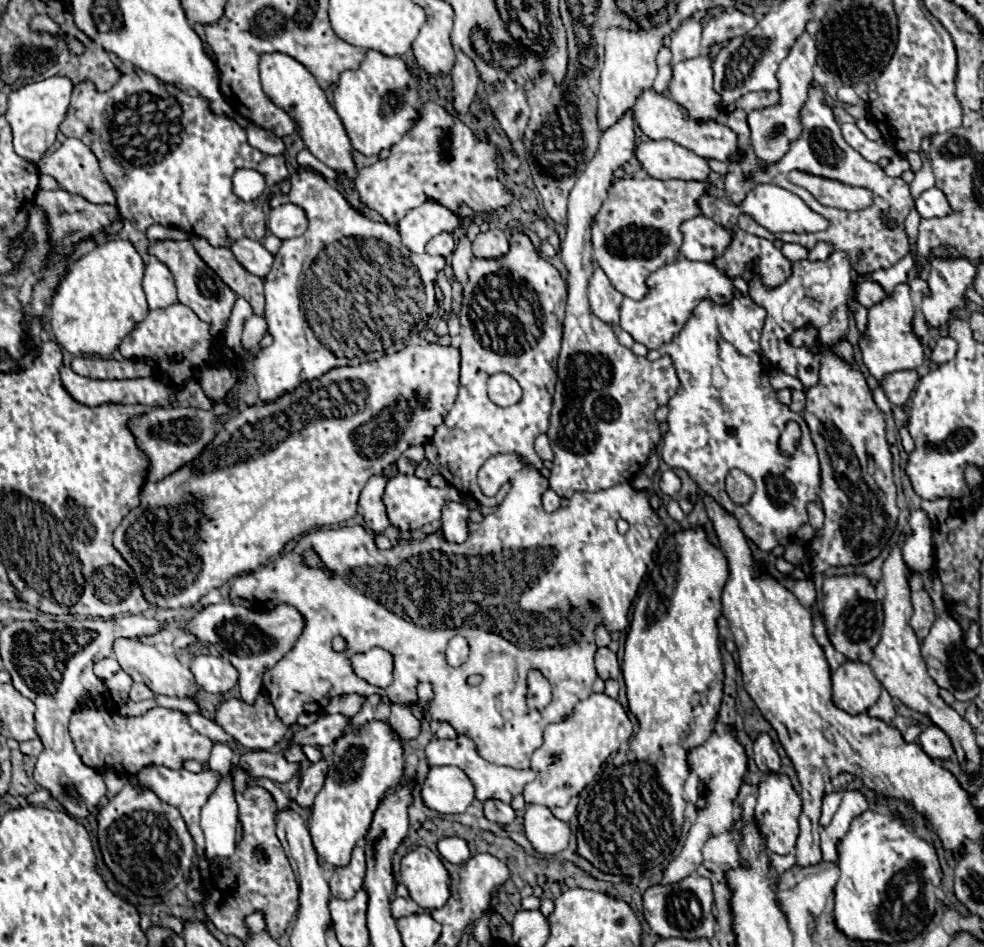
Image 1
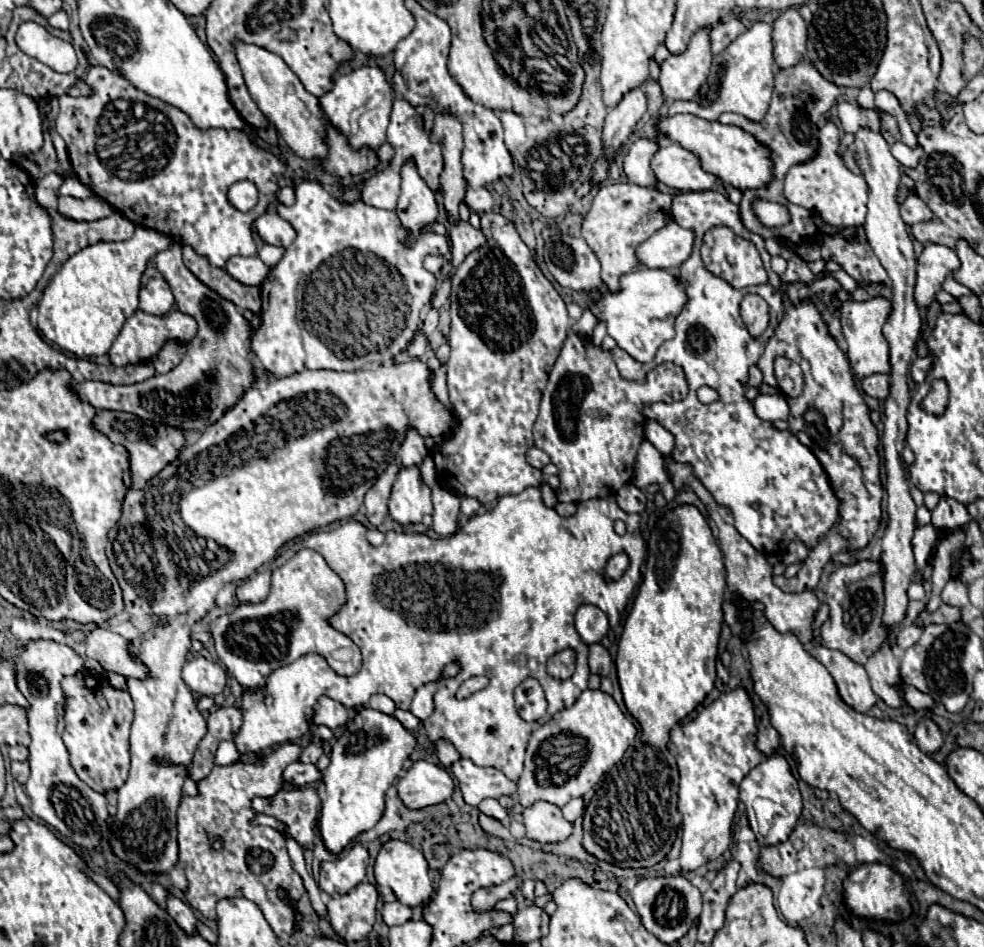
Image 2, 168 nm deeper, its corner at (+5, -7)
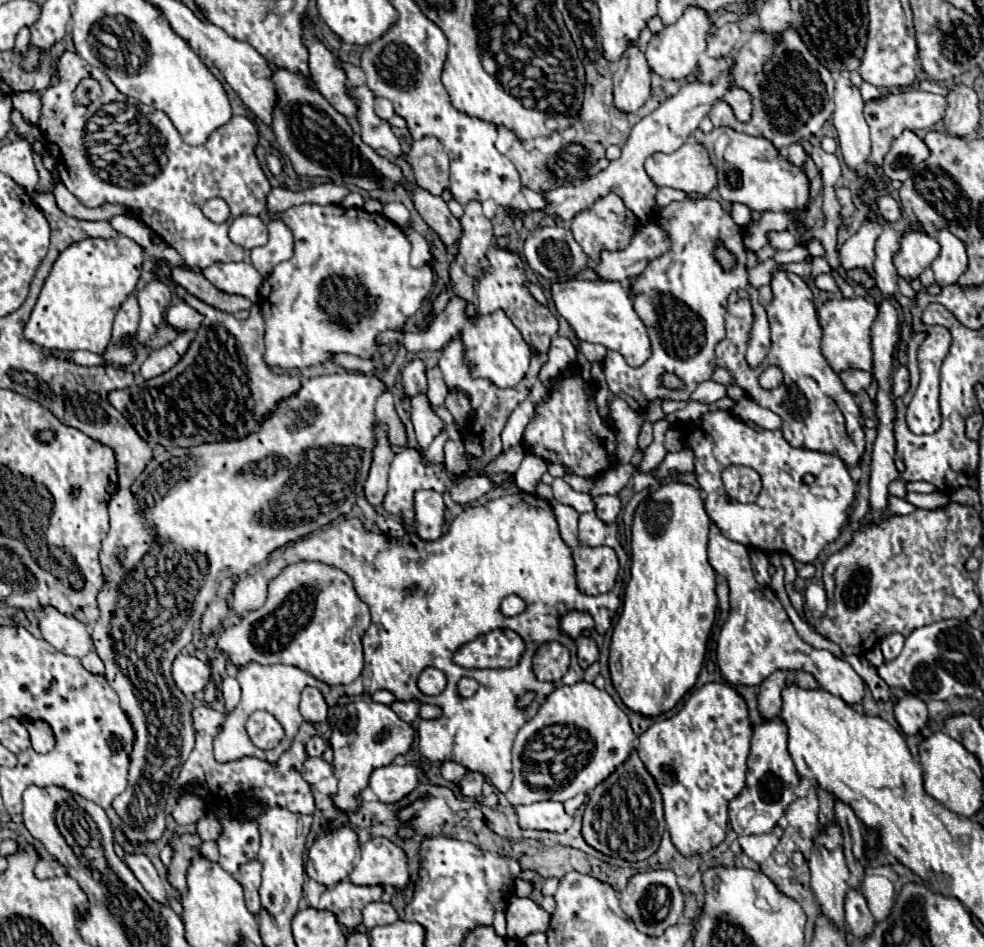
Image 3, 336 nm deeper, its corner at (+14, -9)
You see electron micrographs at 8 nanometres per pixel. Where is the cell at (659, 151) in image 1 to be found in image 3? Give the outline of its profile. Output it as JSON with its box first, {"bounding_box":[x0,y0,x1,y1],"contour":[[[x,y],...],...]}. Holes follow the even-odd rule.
{"bounding_box":[646,143,718,195],"contour":[[[684,143],[676,153],[654,153],[646,159],[646,171],[652,177],[652,181],[662,187],[672,187],[672,189],[680,189],[686,191],[688,195],[708,195],[718,179],[716,179],[716,167],[710,161],[708,149],[702,143]]]}

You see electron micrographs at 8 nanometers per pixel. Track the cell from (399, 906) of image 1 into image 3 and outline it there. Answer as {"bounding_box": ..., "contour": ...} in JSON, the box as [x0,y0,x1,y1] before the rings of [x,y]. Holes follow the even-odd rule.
{"bounding_box":[362,903,398,929],"contour":[[[368,903],[364,909],[362,909],[362,923],[366,925],[366,929],[372,929],[376,925],[388,925],[388,923],[394,923],[398,919],[394,907],[390,903]]]}

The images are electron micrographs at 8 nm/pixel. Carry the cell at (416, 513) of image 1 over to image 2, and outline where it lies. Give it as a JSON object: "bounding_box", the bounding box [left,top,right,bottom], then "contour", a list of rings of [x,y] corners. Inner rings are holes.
{"bounding_box":[389,467,433,525],"contour":[[[403,467],[397,475],[389,497],[389,515],[399,525],[421,523],[425,515],[433,513],[431,489],[421,481],[417,467]]]}

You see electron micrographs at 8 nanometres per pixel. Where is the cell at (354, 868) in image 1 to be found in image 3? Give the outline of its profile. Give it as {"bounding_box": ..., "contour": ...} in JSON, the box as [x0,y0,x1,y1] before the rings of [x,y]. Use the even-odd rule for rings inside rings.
{"bounding_box":[308,825,358,887],"contour":[[[350,825],[322,827],[308,853],[308,877],[326,887],[336,885],[350,875],[358,849],[358,837]]]}

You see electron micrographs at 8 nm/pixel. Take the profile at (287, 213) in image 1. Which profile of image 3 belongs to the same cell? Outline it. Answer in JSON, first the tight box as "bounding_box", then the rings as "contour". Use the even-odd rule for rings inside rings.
{"bounding_box":[228,215,268,249],"contour":[[[250,215],[236,217],[234,223],[230,225],[228,235],[242,249],[254,249],[254,247],[260,247],[268,241],[264,221],[260,217],[250,217]]]}

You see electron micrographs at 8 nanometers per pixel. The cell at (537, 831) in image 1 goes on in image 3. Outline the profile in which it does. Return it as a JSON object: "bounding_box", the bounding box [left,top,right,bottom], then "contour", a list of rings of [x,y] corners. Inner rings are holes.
{"bounding_box":[516,801,572,833],"contour":[[[540,801],[530,805],[516,807],[518,823],[522,829],[540,829],[562,833],[572,825],[572,815],[564,811],[564,805],[558,801]]]}

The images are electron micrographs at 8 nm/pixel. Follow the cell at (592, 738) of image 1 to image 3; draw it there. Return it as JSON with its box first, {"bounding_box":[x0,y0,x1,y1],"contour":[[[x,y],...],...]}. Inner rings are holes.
{"bounding_box":[506,681,636,807],"contour":[[[578,681],[572,687],[558,685],[540,705],[538,713],[518,731],[514,739],[514,749],[512,749],[514,781],[506,797],[514,807],[518,807],[546,799],[568,801],[578,793],[590,791],[598,783],[608,779],[616,771],[616,767],[620,767],[628,759],[634,737],[636,735],[630,727],[628,715],[616,705],[616,701],[606,691],[586,681]]]}

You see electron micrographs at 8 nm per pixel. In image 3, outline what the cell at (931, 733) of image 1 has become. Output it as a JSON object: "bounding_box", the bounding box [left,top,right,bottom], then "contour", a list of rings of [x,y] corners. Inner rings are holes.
{"bounding_box":[894,693,928,735],"contour":[[[904,693],[894,705],[894,717],[906,735],[918,733],[928,721],[928,709],[922,699],[912,693]]]}

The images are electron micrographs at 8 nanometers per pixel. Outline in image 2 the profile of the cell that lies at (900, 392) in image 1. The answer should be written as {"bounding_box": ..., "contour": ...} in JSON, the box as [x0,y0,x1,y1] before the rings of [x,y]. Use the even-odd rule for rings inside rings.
{"bounding_box":[861,375,891,401],"contour":[[[869,375],[861,381],[861,387],[869,397],[885,401],[891,393],[891,377],[889,375]]]}

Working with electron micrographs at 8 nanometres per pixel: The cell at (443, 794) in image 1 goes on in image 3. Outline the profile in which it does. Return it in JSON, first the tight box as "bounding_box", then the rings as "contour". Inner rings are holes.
{"bounding_box":[368,765,424,803],"contour":[[[386,765],[374,769],[370,775],[368,787],[382,803],[396,803],[406,797],[420,781],[424,773],[412,765]]]}

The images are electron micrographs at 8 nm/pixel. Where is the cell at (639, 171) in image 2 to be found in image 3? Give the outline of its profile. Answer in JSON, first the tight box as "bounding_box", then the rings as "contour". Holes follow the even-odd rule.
{"bounding_box":[542,57,752,221],"contour":[[[726,57],[728,61],[728,69],[724,71],[724,75],[718,79],[716,85],[706,85],[702,81],[692,81],[688,85],[684,85],[680,89],[680,93],[676,93],[674,97],[666,99],[656,111],[652,111],[650,115],[646,115],[640,123],[634,125],[628,141],[624,143],[622,155],[618,159],[614,159],[604,171],[592,175],[592,177],[584,177],[578,185],[562,185],[550,191],[544,191],[542,197],[546,199],[546,207],[544,213],[546,215],[558,215],[566,221],[570,221],[576,213],[588,209],[590,205],[594,205],[594,201],[598,201],[600,197],[608,195],[608,193],[616,193],[624,205],[640,219],[640,221],[648,221],[648,217],[654,211],[654,197],[658,187],[654,185],[654,181],[648,177],[646,169],[644,169],[644,161],[646,157],[650,157],[652,153],[674,153],[678,147],[682,147],[686,143],[686,139],[698,129],[700,121],[704,115],[708,115],[710,107],[714,105],[714,101],[724,99],[732,109],[734,115],[740,121],[748,121],[750,113],[752,113],[752,105],[750,105],[750,95],[744,89],[732,87],[730,85],[730,67],[734,63],[732,57]]]}

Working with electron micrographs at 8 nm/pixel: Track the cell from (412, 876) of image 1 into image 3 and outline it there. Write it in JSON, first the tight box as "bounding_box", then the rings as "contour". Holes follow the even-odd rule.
{"bounding_box":[350,837,408,887],"contour":[[[372,837],[368,839],[360,849],[360,861],[354,865],[350,873],[350,881],[354,885],[392,885],[392,887],[404,887],[408,883],[408,865],[406,865],[406,853],[402,847],[394,845],[386,837]]]}

